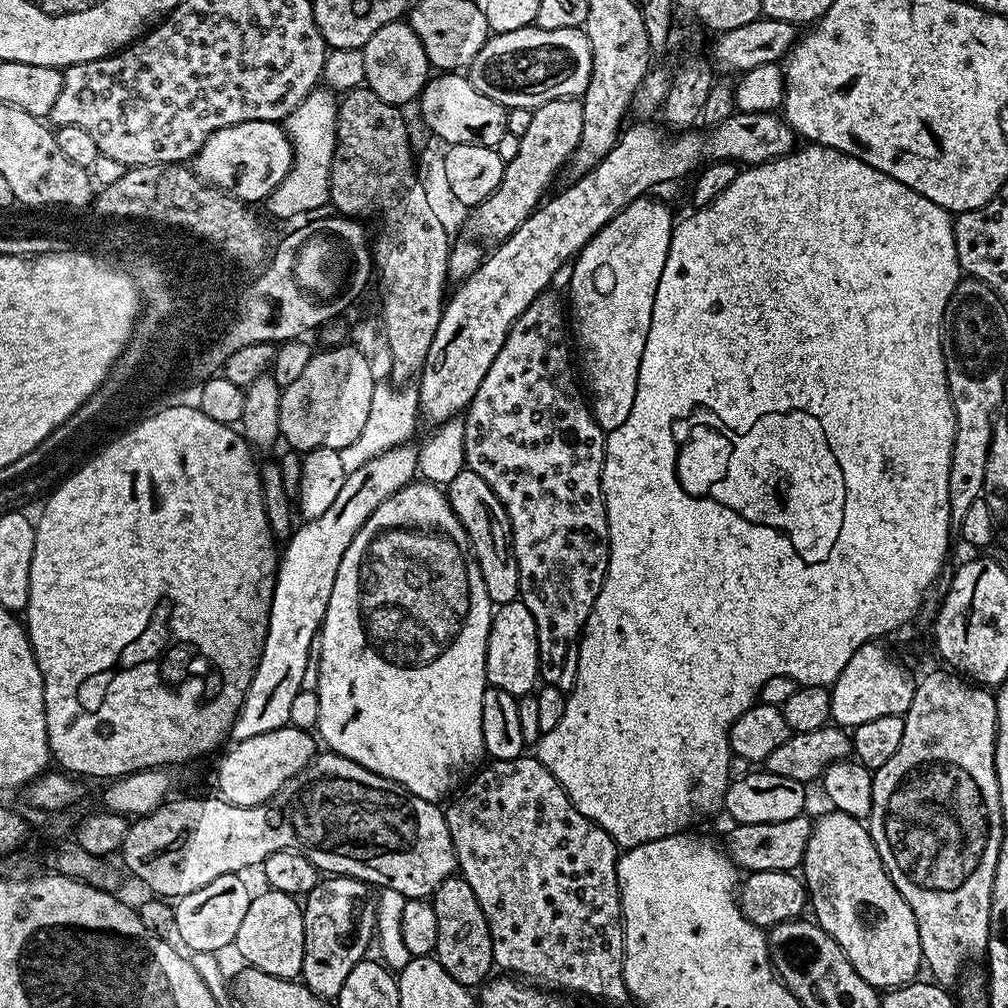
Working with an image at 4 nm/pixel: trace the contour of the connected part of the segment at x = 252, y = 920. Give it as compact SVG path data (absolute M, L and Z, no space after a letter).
M271 888L253 895L250 907L238 926L233 944L249 967L262 969L274 978L296 980L302 968L302 954L305 953L305 928L303 907L293 896Z

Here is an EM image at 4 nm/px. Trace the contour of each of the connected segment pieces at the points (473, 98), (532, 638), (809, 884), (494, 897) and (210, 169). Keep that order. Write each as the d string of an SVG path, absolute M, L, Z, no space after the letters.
M436 74L420 91L419 119L424 127L434 137L445 140L445 145L453 144L481 144L487 148L495 148L498 142L508 132L506 118L508 109L501 104L480 94L468 81L464 74Z
M519 598L509 604L501 604L493 611L486 646L486 674L487 683L491 687L506 690L506 694L517 698L529 695L537 687L540 680L540 659L536 623L534 614L526 610L523 600Z
M835 810L815 817L804 855L802 879L808 889L810 912L813 912L815 923L842 946L842 954L850 958L850 966L858 970L865 982L877 990L887 990L917 979L919 972L916 971L922 968L918 922L914 922L914 910L910 910L906 898L898 894L898 886L894 886L886 866L882 866L882 858L864 820L855 820L850 814Z
M532 754L485 763L463 785L460 794L461 796L449 808L446 808L444 820L450 830L459 875L466 882L470 882L470 890L474 890L474 898L478 898L478 906L482 906L482 914L486 914L486 922L490 926L492 935L493 965L501 973L523 978L545 990L559 990L561 993L581 992L582 995L589 996L592 1000L605 1000L608 1004L629 1003L628 987L624 981L624 919L620 909L616 840L610 838L610 834L606 834L606 830L602 830L602 826L590 822L590 818L586 818L586 814L582 814L573 806L566 790L557 782L556 776L550 774L550 770L546 766L542 766L542 762Z
M255 120L226 126L206 138L194 157L194 171L207 185L220 188L249 206L267 198L292 169L292 143L275 120Z

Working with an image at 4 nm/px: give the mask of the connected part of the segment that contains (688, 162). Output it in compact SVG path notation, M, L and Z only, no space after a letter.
M636 122L633 128L627 127L620 133L620 139L590 171L577 175L576 181L560 193L549 195L535 212L495 248L485 255L480 268L468 280L461 281L456 293L447 297L444 313L438 322L438 330L434 330L434 342L430 342L430 350L426 354L426 362L419 373L418 391L420 394L420 411L423 419L433 420L439 426L446 420L459 417L468 407L468 403L478 394L478 386L482 378L486 378L486 370L490 370L490 362L498 358L498 350L502 350L502 342L506 342L506 334L514 326L514 322L542 293L549 291L552 279L560 272L564 263L567 265L579 256L602 226L606 226L630 202L641 199L655 184L664 184L667 180L676 180L687 172L695 173L701 167L704 156L704 140L696 130L684 130L676 137L668 137L652 122Z

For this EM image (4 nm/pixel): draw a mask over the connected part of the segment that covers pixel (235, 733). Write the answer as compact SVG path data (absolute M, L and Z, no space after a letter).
M401 446L386 450L381 456L376 456L370 462L366 462L366 466L360 466L358 470L347 473L342 491L338 493L338 498L334 498L330 510L326 510L326 514L322 514L322 518L301 523L301 528L299 525L288 537L278 560L264 645L260 651L254 674L250 678L250 686L244 695L240 713L232 723L230 736L233 741L255 738L257 734L270 734L270 730L289 727L290 705L294 703L294 698L298 698L298 694L305 687L304 675L308 672L308 655L311 652L313 655L320 626L324 623L326 606L330 602L330 590L334 590L334 578L338 578L338 566L342 566L342 554L346 554L354 534L358 534L358 530L364 525L366 518L370 518L370 514L374 514L374 510L378 510L378 506L382 506L382 502L386 498L390 498L390 494L413 483L417 476L418 452L415 447Z

